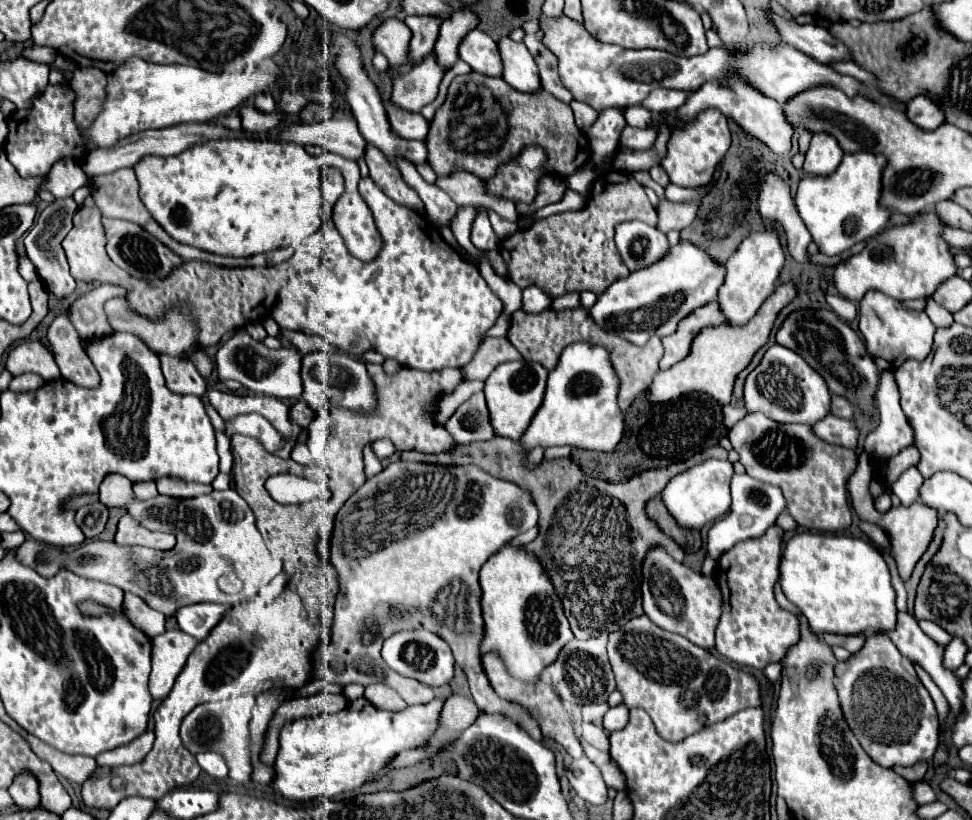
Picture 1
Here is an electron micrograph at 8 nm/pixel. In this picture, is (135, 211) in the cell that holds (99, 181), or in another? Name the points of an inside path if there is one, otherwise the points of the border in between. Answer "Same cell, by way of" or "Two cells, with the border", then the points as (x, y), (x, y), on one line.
Same cell, by way of (118, 192)

